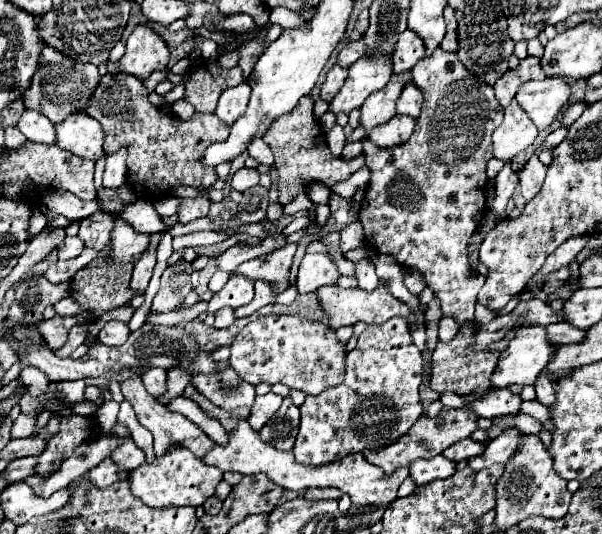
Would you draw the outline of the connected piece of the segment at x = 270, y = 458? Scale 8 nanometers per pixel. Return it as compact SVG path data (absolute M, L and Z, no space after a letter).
M245 420L239 422L239 428L229 434L229 444L225 448L215 446L209 454L205 454L203 462L209 466L217 466L223 472L231 470L231 472L239 472L245 476L263 472L269 480L283 486L285 490L303 490L303 488L311 488L311 486L333 486L333 488L339 488L343 494L349 494L353 504L359 508L367 508L367 506L369 508L373 508L373 506L387 508L389 504L393 504L397 500L397 490L403 484L403 480L409 476L407 466L397 468L393 474L385 474L381 468L369 464L361 452L355 452L355 456L345 456L343 460L337 460L337 462L331 462L325 466L297 464L293 458L293 452L281 452L273 444L261 442L259 434Z

